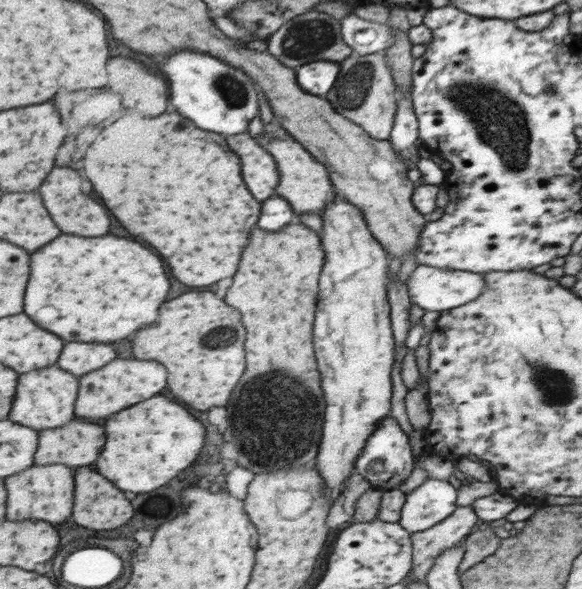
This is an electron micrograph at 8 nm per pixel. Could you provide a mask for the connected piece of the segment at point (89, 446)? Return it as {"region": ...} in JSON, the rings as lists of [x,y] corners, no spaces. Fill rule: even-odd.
{"region":[[[73,420],[69,428],[40,430],[35,463],[39,466],[65,464],[72,469],[89,466],[97,460],[105,446],[105,430],[97,424]]]}

